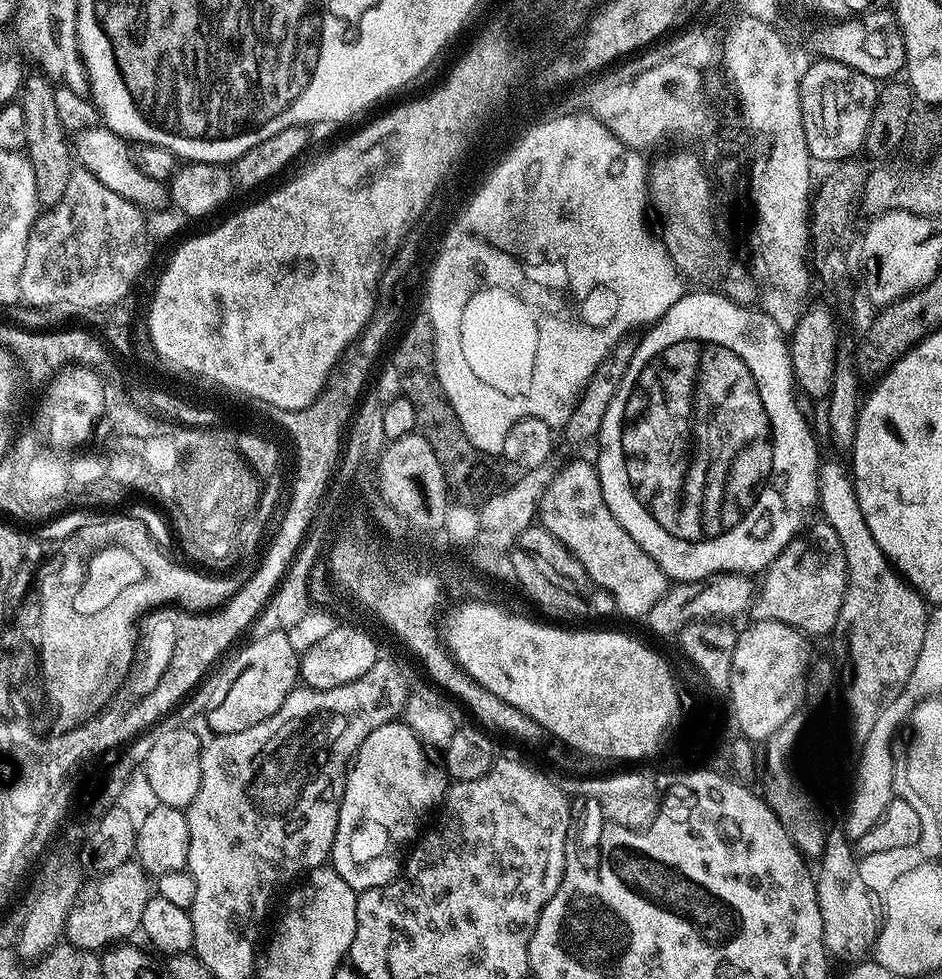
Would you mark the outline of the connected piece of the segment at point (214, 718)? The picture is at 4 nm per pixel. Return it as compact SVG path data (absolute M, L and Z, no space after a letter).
M278 631L266 634L265 637L249 639L249 644L225 666L220 672L220 677L212 684L212 693L208 696L208 709L204 716L213 733L217 736L222 734L238 734L238 730L250 730L250 726L258 726L258 722L266 722L286 702L286 698L292 689L297 687L300 680L301 653L296 652L292 640L287 631Z

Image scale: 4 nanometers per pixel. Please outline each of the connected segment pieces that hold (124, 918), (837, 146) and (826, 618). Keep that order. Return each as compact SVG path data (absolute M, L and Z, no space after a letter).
M127 862L114 870L97 875L95 878L96 881L93 882L92 880L84 884L80 889L79 896L76 897L76 903L69 910L66 940L67 943L74 945L76 948L104 950L117 942L127 941L131 937L128 935L139 929L142 922L142 910L146 910L146 902L150 898L150 877L139 863Z
M823 58L813 61L808 69L800 72L800 113L808 155L816 162L853 159L855 152L859 153L864 147L878 93L877 81L842 62Z
M817 522L812 529L810 528L803 533L802 538L789 542L782 550L782 554L778 554L778 558L774 558L774 562L764 569L762 573L764 581L758 584L750 616L753 621L786 622L809 637L815 638L815 636L826 635L828 631L831 633L835 629L846 594L848 571L846 570L846 554L842 554L842 542L838 542L838 534L834 526Z

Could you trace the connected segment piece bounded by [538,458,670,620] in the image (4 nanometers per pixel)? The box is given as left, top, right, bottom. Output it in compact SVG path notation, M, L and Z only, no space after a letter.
M569 459L544 490L538 505L538 524L550 532L582 564L595 587L605 588L617 600L617 613L636 620L647 617L670 587L670 577L664 573L626 534L626 530L610 514L606 498L602 498L600 474L595 463Z

